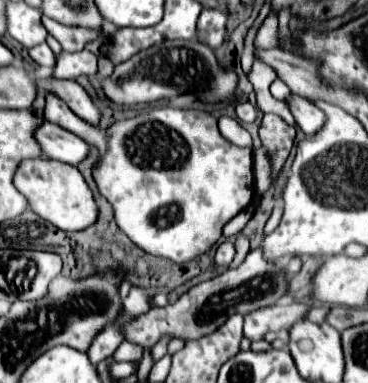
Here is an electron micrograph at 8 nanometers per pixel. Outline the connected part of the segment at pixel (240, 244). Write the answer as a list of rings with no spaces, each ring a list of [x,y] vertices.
[[[243,233],[237,235],[237,239],[235,239],[235,249],[237,249],[237,255],[235,255],[235,261],[231,263],[231,267],[239,265],[239,263],[243,261],[243,257],[249,253],[249,239],[247,239]]]

